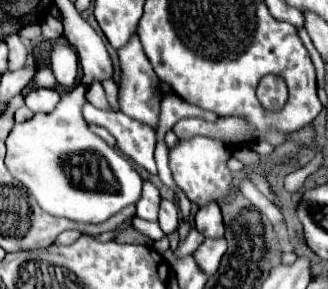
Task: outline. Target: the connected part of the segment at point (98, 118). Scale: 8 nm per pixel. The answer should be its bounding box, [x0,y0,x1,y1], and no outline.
[83,79,157,174]

